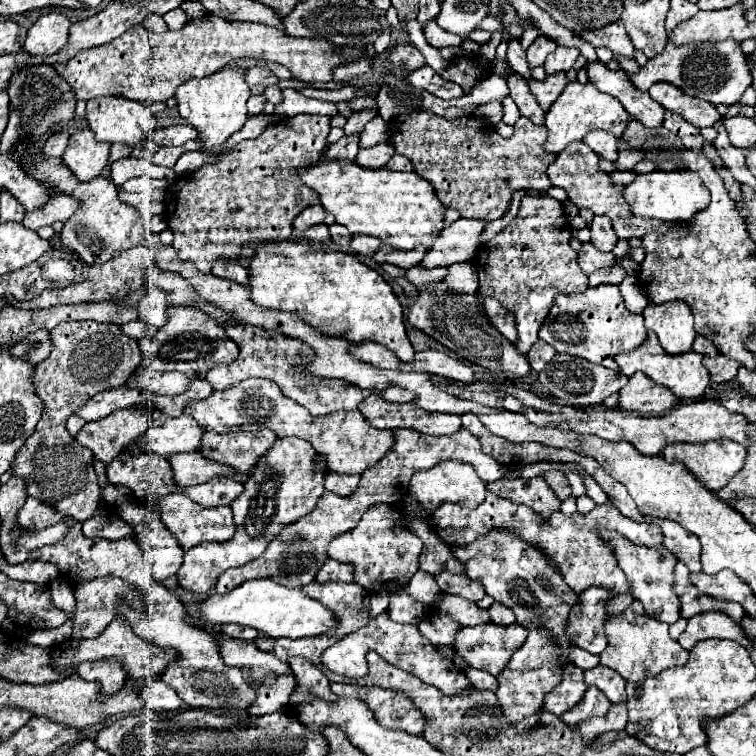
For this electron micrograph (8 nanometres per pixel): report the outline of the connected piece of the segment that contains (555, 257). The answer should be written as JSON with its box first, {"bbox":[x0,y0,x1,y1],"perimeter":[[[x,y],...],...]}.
{"bbox":[474,194,588,354],"perimeter":[[[526,194],[522,196],[516,218],[488,244],[484,244],[474,260],[480,276],[478,292],[482,296],[496,298],[502,306],[514,312],[518,330],[516,348],[522,354],[526,354],[538,340],[538,328],[546,318],[546,312],[550,312],[554,298],[558,294],[570,294],[576,290],[584,292],[588,288],[588,276],[578,268],[570,236],[572,230],[558,200],[542,194]]]}

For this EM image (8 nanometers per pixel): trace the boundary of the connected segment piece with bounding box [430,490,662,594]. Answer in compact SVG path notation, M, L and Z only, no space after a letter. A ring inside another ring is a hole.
M486 492L486 500L474 508L458 508L454 504L442 504L434 516L430 518L432 530L448 544L448 546L466 546L472 544L480 538L484 538L492 528L494 530L508 530L518 534L524 542L532 544L534 548L540 548L554 564L560 568L566 584L574 588L574 592L584 592L590 586L604 586L610 588L616 594L630 594L630 584L624 576L624 572L618 568L618 562L614 560L614 552L610 552L608 544L602 544L598 540L598 530L610 528L616 532L622 532L630 542L640 544L640 546L660 546L662 544L662 534L656 524L638 524L626 516L622 516L610 502L596 506L588 514L574 514L566 516L562 512L552 512L548 518L536 514L528 506L514 504L506 498L494 496L494 492Z

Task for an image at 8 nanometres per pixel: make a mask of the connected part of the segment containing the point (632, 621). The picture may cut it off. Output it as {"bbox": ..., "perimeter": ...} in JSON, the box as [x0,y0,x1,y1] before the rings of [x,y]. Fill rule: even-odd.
{"bbox":[600,600,688,682],"perimeter":[[[636,600],[626,610],[606,620],[606,636],[608,648],[600,654],[600,664],[616,670],[626,682],[642,682],[646,676],[658,676],[670,666],[688,662],[688,652],[670,638],[668,624],[646,616],[642,604],[638,604]]]}

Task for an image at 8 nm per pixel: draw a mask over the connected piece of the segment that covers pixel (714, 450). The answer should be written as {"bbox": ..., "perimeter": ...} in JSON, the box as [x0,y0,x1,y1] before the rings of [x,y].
{"bbox":[660,440,746,492],"perimeter":[[[714,440],[704,444],[668,444],[660,452],[668,462],[682,462],[684,468],[694,474],[708,490],[718,492],[726,482],[742,468],[746,460],[746,448],[740,444],[734,444],[732,440]]]}

